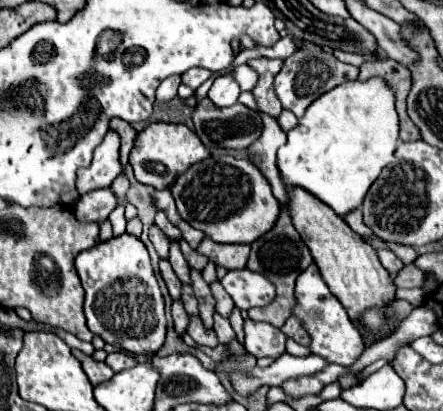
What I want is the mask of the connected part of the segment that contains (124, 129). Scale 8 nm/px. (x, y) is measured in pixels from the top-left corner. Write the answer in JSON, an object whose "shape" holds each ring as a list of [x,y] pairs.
{"shape":[[[112,118],[110,128],[116,130],[116,132],[120,134],[120,138],[122,138],[122,146],[120,146],[120,162],[122,162],[122,166],[126,166],[126,164],[128,164],[128,156],[130,156],[130,152],[132,152],[132,148],[134,148],[134,142],[136,142],[138,132],[132,128],[132,124],[124,122],[122,118]]]}

